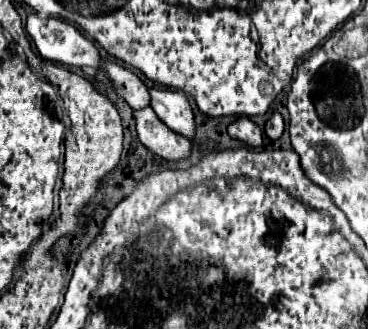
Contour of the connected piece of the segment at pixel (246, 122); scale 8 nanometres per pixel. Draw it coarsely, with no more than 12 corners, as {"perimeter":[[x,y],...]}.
{"perimeter":[[248,117],[228,125],[228,135],[250,147],[262,145],[262,131]]}

